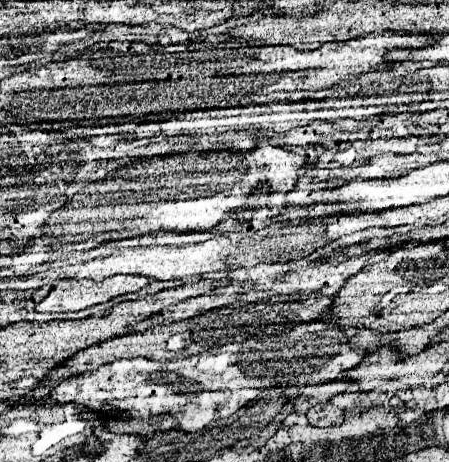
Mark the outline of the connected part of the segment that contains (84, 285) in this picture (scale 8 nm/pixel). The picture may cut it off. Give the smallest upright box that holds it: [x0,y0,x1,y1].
[36,276,150,312]

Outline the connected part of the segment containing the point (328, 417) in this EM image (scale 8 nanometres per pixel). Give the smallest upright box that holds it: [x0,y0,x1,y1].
[306,402,344,426]

